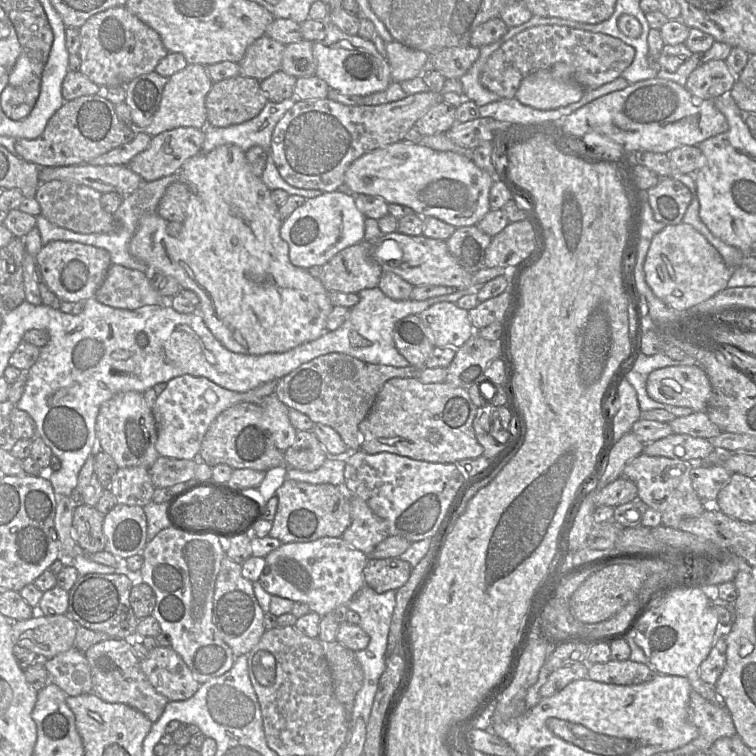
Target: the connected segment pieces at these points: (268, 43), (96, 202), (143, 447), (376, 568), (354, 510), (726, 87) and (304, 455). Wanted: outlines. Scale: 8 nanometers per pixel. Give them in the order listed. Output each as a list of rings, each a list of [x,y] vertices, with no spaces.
[[[266,34],[256,39],[239,62],[239,75],[262,81],[281,70],[285,46]]]
[[[52,180],[39,184],[35,199],[40,205],[41,215],[52,224],[61,228],[81,234],[117,231],[119,229],[119,222],[115,220],[113,214],[103,209],[101,195],[102,193],[99,191],[85,185]]]
[[[119,393],[104,402],[96,419],[97,446],[112,457],[118,468],[144,467],[149,469],[160,457],[155,444],[157,430],[152,410],[146,405],[143,393]]]
[[[399,557],[373,559],[369,558],[363,569],[367,586],[377,593],[397,590],[409,579],[412,566]]]
[[[349,495],[351,524],[342,534],[350,546],[370,555],[390,534],[387,523],[357,496]]]
[[[710,60],[691,72],[685,87],[695,100],[713,100],[728,93],[736,81],[725,60]]]
[[[312,430],[297,431],[293,445],[283,452],[284,464],[304,472],[319,469],[327,459],[327,453]]]

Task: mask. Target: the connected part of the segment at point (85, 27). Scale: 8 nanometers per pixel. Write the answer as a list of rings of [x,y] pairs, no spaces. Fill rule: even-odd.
[[[125,6],[114,7],[91,16],[80,28],[79,71],[103,90],[117,86],[125,87],[133,79],[155,71],[158,63],[169,53],[159,34],[131,14]]]

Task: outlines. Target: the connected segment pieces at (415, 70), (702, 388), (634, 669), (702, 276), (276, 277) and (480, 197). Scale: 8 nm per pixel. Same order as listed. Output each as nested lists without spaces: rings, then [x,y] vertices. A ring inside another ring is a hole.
[[[396,40],[386,43],[386,52],[391,79],[398,83],[421,75],[430,56],[424,51],[410,48]]]
[[[699,365],[667,366],[653,370],[647,378],[648,395],[655,401],[705,411],[712,387]]]
[[[632,660],[593,664],[589,670],[591,680],[616,685],[638,685],[651,680],[657,672],[644,663]]]
[[[680,223],[666,225],[653,237],[644,262],[644,273],[645,280],[655,296],[672,310],[685,315],[695,305],[708,300],[727,288],[732,269],[725,264],[719,252],[700,232],[689,224]]]
[[[221,145],[208,153],[199,154],[186,160],[179,171],[179,181],[187,185],[190,197],[187,203],[186,217],[182,222],[182,230],[177,237],[167,233],[166,219],[157,211],[145,213],[138,224],[137,230],[129,242],[128,250],[137,260],[145,263],[152,270],[175,278],[183,290],[194,291],[199,299],[198,312],[214,337],[229,351],[239,354],[263,355],[267,353],[287,352],[301,344],[316,340],[326,331],[327,319],[333,309],[328,298],[328,292],[319,279],[314,278],[307,269],[294,266],[289,260],[289,246],[280,236],[282,220],[279,217],[279,207],[271,197],[271,190],[267,188],[260,177],[255,176],[246,159],[245,151],[236,145]]]
[[[399,141],[385,147],[370,151],[356,159],[346,170],[344,177],[344,187],[352,194],[365,194],[369,196],[383,198],[388,204],[400,204],[408,206],[421,217],[434,217],[446,222],[455,228],[476,225],[491,209],[489,204],[490,189],[494,183],[493,178],[485,171],[480,169],[470,158],[452,151],[436,151],[422,144],[407,143]]]

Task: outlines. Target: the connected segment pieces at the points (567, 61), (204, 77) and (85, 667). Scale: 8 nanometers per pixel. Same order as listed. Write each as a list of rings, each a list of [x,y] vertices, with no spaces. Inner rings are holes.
[[[537,25],[516,34],[494,51],[484,64],[479,80],[484,88],[497,94],[500,98],[512,99],[515,98],[520,83],[526,76],[539,70],[550,70],[553,75],[562,79],[571,79],[585,91],[588,91],[620,77],[622,72],[631,65],[634,57],[633,47],[607,34],[563,25]]]
[[[188,64],[184,69],[170,76],[163,89],[158,110],[154,114],[151,123],[143,128],[141,132],[153,137],[178,127],[204,129],[208,124],[205,101],[212,84],[207,66],[201,64]]]
[[[72,647],[50,659],[44,660],[49,681],[61,688],[68,696],[92,692],[91,669],[85,653]]]

